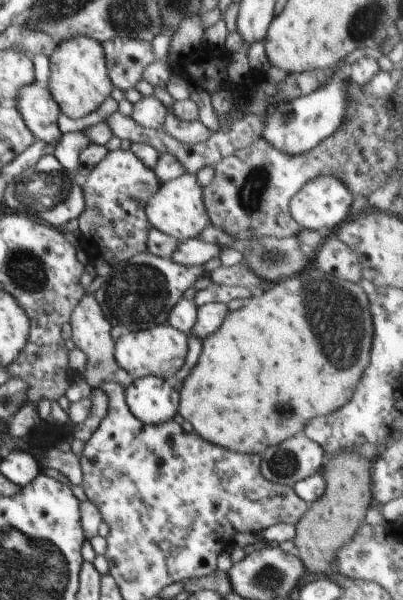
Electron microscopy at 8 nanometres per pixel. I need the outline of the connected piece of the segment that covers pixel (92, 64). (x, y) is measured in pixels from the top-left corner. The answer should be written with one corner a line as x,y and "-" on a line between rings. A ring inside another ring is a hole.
81,35
57,42
49,61
49,93
59,105
60,113
65,113
69,119
81,119
97,112
103,101
111,96
114,86
108,75
102,43
93,37

